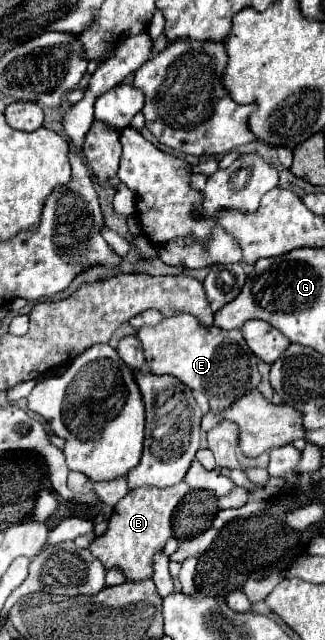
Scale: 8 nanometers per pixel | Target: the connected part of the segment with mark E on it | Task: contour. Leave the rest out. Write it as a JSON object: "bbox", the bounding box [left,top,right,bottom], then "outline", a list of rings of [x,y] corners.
{"bbox":[137,313,261,413],"outline":[[[181,313],[153,327],[137,331],[143,343],[145,359],[155,375],[173,375],[193,391],[203,391],[209,397],[211,413],[223,413],[245,393],[257,389],[261,373],[257,369],[257,357],[247,349],[247,343],[239,329],[223,331],[219,327],[201,327],[197,317]]]}

